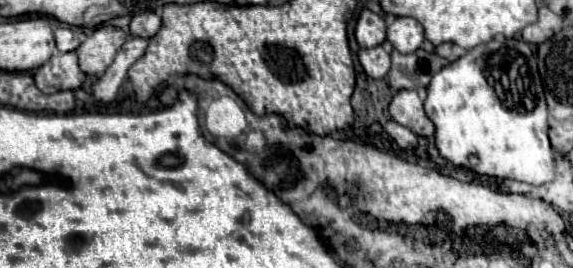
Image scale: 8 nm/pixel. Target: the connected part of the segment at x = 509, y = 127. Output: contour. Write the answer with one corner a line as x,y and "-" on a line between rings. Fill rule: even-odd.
500,36
472,48
434,74
424,110
436,126
436,148
448,162
532,186
554,180
556,158
548,140
546,98
530,44

